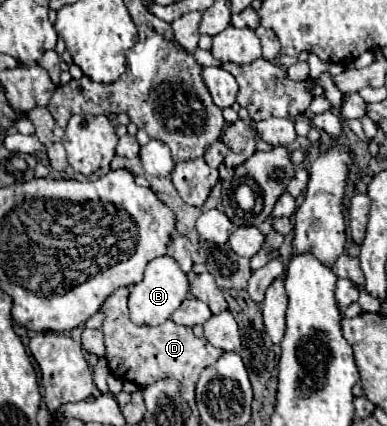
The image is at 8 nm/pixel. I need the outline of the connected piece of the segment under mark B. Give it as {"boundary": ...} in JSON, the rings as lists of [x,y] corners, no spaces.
{"boundary":[[[159,256],[147,264],[145,278],[131,288],[129,294],[129,312],[131,320],[139,326],[159,326],[171,318],[171,314],[187,300],[189,294],[189,280],[179,264],[171,256]]]}

